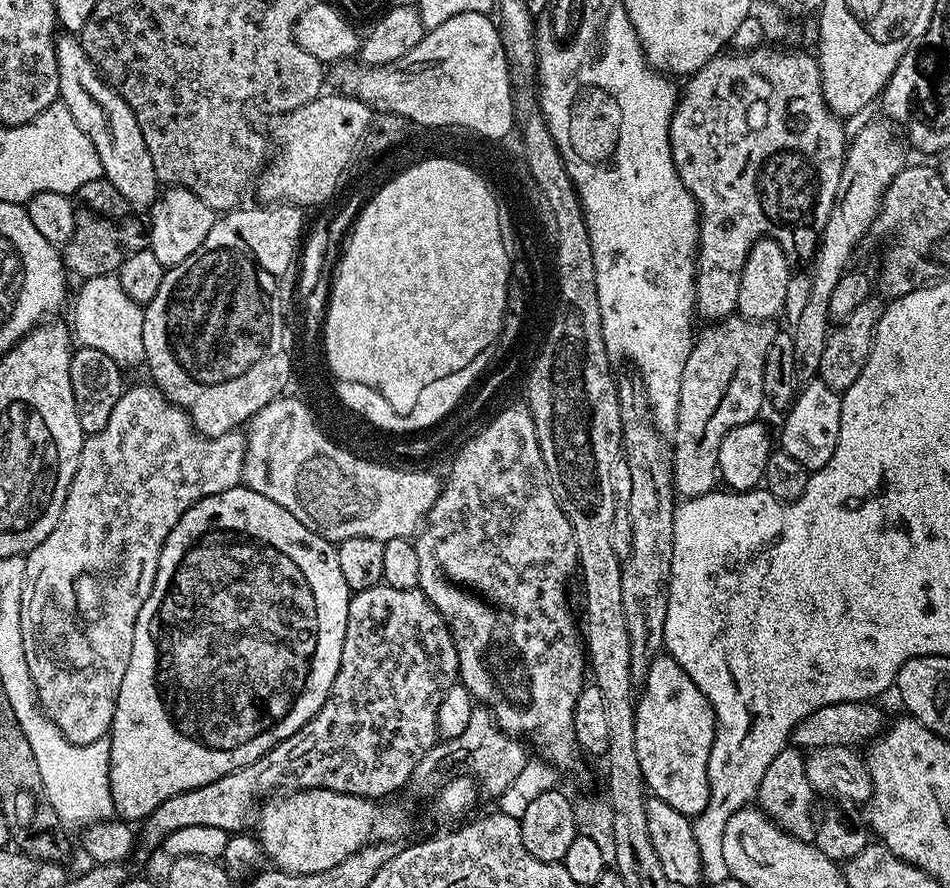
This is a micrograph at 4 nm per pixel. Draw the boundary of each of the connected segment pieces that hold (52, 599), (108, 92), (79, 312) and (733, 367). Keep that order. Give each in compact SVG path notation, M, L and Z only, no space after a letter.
M145 382L137 388L129 387L123 394L122 398L118 398L118 406L114 406L114 414L110 414L110 422L106 422L103 430L98 430L98 434L87 437L82 446L82 454L78 458L78 470L74 470L74 478L70 490L66 494L66 502L62 506L62 514L58 518L58 522L54 526L54 530L50 530L50 534L46 534L46 538L38 546L34 546L34 550L24 556L24 585L22 586L22 602L20 603L20 621L22 622L22 650L26 650L26 666L30 666L30 678L34 678L34 686L36 687L36 697L40 700L40 709L44 712L47 719L54 722L54 726L58 726L58 730L66 737L71 744L89 744L90 742L98 742L105 739L109 735L112 727L112 719L114 718L114 710L118 702L118 690L122 690L122 678L126 678L126 666L130 666L130 650L134 646L134 626L138 622L138 614L142 610L142 606L146 602L146 598L150 594L150 590L154 586L154 578L158 570L158 558L160 551L164 545L164 539L170 534L170 530L174 530L174 526L178 526L178 522L182 518L182 514L186 514L186 510L190 510L190 506L194 506L202 498L213 496L214 494L222 494L222 490L230 490L237 487L241 483L244 474L244 451L246 450L246 436L243 431L237 430L227 432L221 436L203 436L201 432L197 432L192 424L192 417L187 411L179 408L178 405L172 404L164 395L160 393L159 388L151 383Z
M57 35L56 57L59 103L64 104L66 110L70 110L74 122L78 122L90 142L94 142L94 150L98 150L98 158L102 162L102 176L112 182L137 209L144 208L147 204L155 205L158 199L158 181L154 174L154 162L150 162L146 138L142 138L142 130L130 106L126 106L120 95L104 81L75 35Z
M119 275L90 277L80 285L80 293L76 296L76 309L72 312L70 328L74 340L81 348L102 350L109 358L114 358L120 367L131 370L135 364L145 363L144 347L142 346L142 322L144 308L122 290Z
M739 314L726 316L699 329L692 341L690 358L682 366L682 390L678 394L678 422L670 436L672 453L672 482L677 497L691 498L708 496L711 488L718 484L719 446L726 434L735 427L755 421L760 416L760 407L766 401L763 392L763 366L767 350L777 334L775 323L767 320L747 320Z

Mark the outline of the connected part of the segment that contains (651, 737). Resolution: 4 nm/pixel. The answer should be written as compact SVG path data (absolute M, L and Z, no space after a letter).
M661 654L644 675L642 687L636 700L636 721L634 722L634 746L638 746L638 766L642 766L642 774L647 791L653 796L662 798L674 810L678 810L689 818L694 818L702 810L706 810L706 802L710 798L710 782L708 781L708 763L710 750L716 741L716 715L712 703L694 686L690 674L682 670L682 666L670 655Z

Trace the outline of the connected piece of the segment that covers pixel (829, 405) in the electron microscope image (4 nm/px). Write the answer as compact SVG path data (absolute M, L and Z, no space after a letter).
M813 378L796 392L791 407L787 409L788 417L780 428L779 451L802 462L809 474L826 466L826 462L830 462L830 454L834 454L834 446L838 446L838 430L842 422L840 398L841 393L830 390L830 386L826 386L818 378Z

